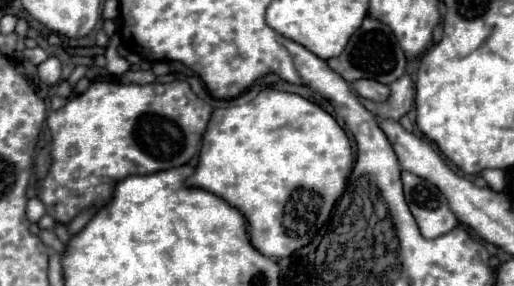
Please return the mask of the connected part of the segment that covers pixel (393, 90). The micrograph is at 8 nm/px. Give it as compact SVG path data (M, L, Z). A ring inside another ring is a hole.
M402 76L398 78L394 84L390 84L390 98L386 102L370 102L370 100L362 100L366 104L368 110L372 110L378 118L382 120L394 120L398 122L402 116L406 116L414 104L414 84L410 80L410 76Z

